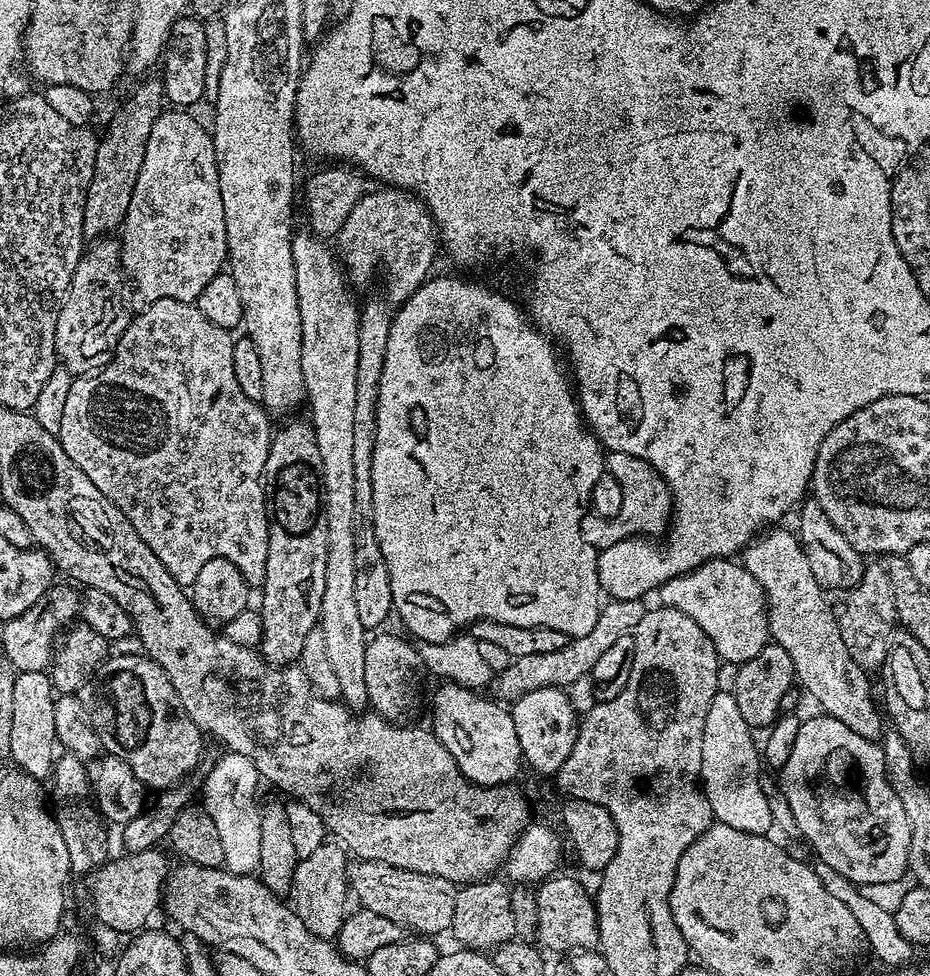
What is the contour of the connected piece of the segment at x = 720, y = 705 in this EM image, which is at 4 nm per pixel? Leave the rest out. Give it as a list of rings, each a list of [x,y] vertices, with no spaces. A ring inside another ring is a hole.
[[[717,692],[714,702],[710,702],[710,714],[706,714],[706,730],[702,734],[700,778],[704,793],[719,823],[752,836],[762,836],[770,826],[771,814],[768,799],[759,788],[762,752],[758,740],[756,744],[752,736],[755,736],[753,729],[749,728],[746,718],[742,718],[736,697],[730,692]]]

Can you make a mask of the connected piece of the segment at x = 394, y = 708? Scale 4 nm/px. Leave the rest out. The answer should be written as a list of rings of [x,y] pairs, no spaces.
[[[394,634],[373,635],[366,650],[365,679],[368,704],[377,715],[392,723],[409,723],[418,712],[422,678],[423,660],[419,649]]]

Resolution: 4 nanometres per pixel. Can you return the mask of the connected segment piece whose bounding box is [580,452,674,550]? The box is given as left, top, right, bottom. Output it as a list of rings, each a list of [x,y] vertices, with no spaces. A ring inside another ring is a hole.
[[[625,452],[609,453],[605,457],[605,467],[609,477],[612,476],[618,484],[622,496],[620,512],[614,518],[590,514],[581,520],[580,529],[587,544],[599,550],[617,547],[632,536],[656,538],[660,533],[663,535],[669,529],[674,512],[672,493],[664,477],[648,461]]]

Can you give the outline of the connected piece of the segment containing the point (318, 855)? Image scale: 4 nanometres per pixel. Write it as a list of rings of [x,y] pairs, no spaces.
[[[325,842],[318,846],[318,850],[314,850],[314,854],[303,857],[294,870],[290,907],[298,914],[298,918],[302,918],[306,930],[310,930],[310,934],[321,936],[323,940],[337,939],[340,928],[344,925],[346,913],[349,911],[350,863],[348,864],[348,860],[350,861],[349,853],[345,852],[339,843]]]

